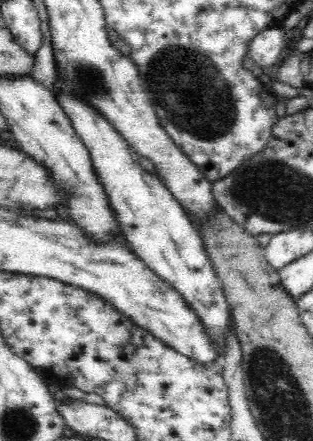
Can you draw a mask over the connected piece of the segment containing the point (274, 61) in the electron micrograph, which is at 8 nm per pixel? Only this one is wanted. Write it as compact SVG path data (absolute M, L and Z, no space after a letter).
M272 28L258 33L250 41L246 54L254 60L256 66L268 69L269 66L276 66L280 62L280 54L286 50L288 38L285 30Z

